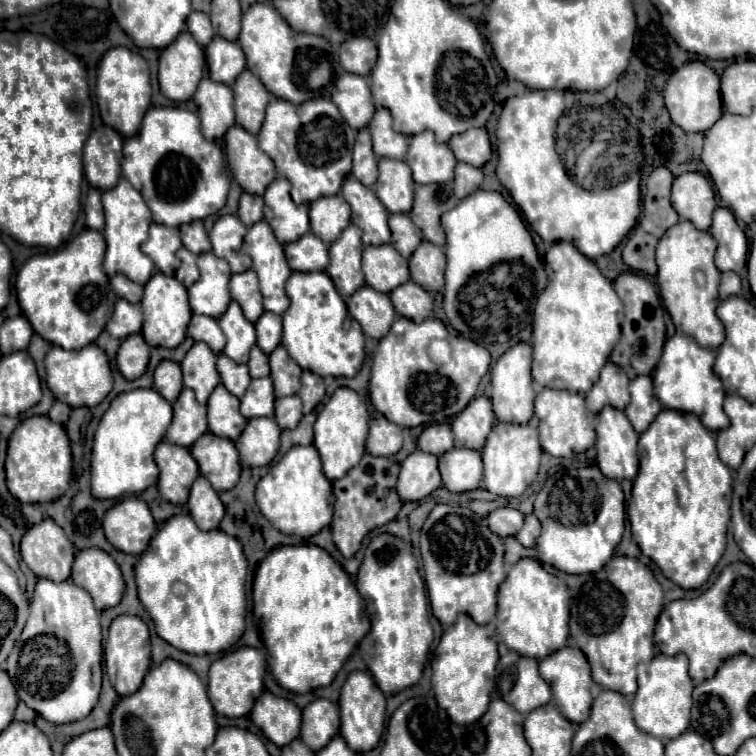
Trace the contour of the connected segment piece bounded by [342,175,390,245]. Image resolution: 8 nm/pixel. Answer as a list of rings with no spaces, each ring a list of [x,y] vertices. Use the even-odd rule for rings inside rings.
[[[348,175],[342,185],[342,197],[352,207],[352,223],[362,229],[364,245],[390,243],[390,229],[386,223],[388,211],[370,187],[360,185],[356,177]]]

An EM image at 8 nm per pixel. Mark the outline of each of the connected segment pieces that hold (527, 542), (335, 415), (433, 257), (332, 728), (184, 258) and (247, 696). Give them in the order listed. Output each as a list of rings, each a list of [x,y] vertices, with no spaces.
[[[526,515],[524,519],[524,527],[520,529],[520,533],[516,535],[516,539],[524,545],[524,547],[534,547],[536,537],[540,535],[540,521],[534,515]]]
[[[340,387],[334,391],[330,401],[322,407],[314,423],[314,447],[322,457],[324,475],[334,481],[344,477],[354,465],[358,465],[364,455],[364,443],[368,435],[368,409],[356,391],[350,387]]]
[[[422,241],[416,253],[412,253],[410,261],[410,277],[420,287],[428,289],[430,293],[438,293],[444,289],[444,269],[446,269],[446,257],[444,251],[430,241]]]
[[[314,699],[302,709],[300,739],[312,749],[322,749],[334,735],[338,735],[340,719],[338,705],[328,699]]]
[[[180,249],[178,251],[178,257],[180,257],[180,261],[182,261],[182,265],[180,265],[180,269],[176,271],[176,279],[182,283],[182,285],[186,285],[186,287],[190,287],[196,279],[198,279],[198,267],[196,267],[196,255],[194,253],[188,253],[188,249]]]
[[[238,647],[232,653],[222,655],[210,665],[210,681],[208,681],[208,697],[218,715],[224,717],[244,717],[250,713],[256,697],[264,691],[262,677],[266,671],[264,651],[256,647]]]

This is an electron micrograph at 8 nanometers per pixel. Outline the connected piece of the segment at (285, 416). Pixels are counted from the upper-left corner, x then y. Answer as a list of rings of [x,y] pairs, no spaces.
[[[290,395],[290,397],[282,397],[276,399],[276,423],[280,425],[280,429],[294,429],[302,417],[302,401],[298,395]]]

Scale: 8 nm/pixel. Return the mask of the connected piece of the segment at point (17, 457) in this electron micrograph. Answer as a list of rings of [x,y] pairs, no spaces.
[[[34,415],[24,419],[8,439],[8,455],[6,455],[8,491],[22,503],[48,503],[66,493],[70,485],[70,475],[72,475],[72,451],[64,427],[60,423],[54,423],[46,415]]]

